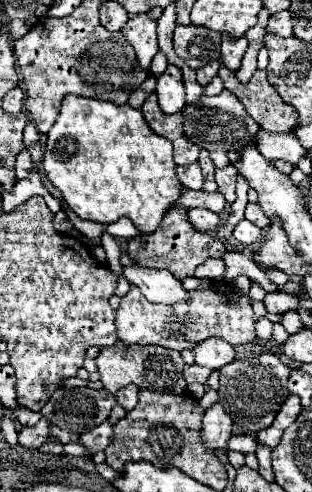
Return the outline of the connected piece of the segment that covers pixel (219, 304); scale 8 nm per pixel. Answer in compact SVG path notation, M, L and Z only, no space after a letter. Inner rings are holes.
M204 285L190 295L190 303L172 307L172 305L156 305L144 299L138 287L130 287L126 297L116 311L116 331L118 339L126 345L164 345L168 349L192 349L196 343L208 337L222 337L230 345L246 345L256 339L254 331L256 315L252 311L250 299L244 295L236 295L234 301L220 299L220 295Z

